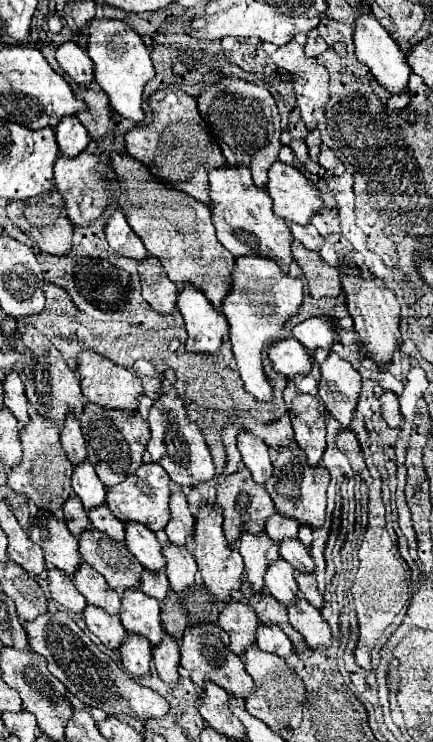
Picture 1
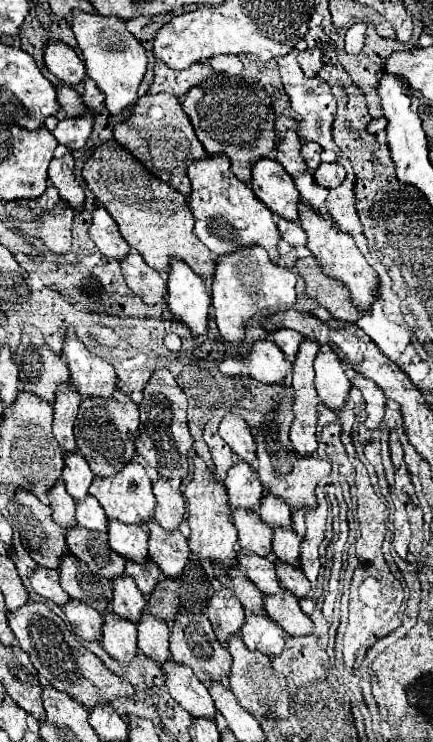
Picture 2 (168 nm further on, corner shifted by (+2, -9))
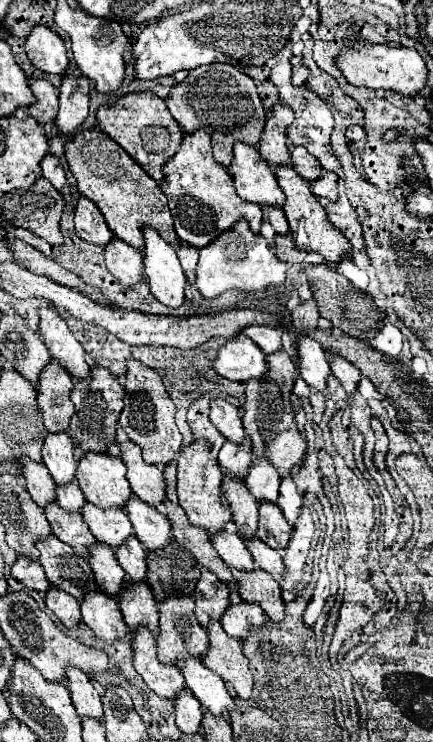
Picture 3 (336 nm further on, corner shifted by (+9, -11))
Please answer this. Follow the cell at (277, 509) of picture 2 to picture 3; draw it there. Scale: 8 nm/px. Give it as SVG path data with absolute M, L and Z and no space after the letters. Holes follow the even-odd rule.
M255 459L249 469L249 475L245 477L245 485L249 487L249 491L257 499L257 503L261 503L261 501L277 503L279 483L281 483L281 479L279 479L275 467L267 459Z

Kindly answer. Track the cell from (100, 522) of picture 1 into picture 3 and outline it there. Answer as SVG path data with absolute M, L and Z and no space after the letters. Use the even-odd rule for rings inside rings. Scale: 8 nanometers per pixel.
M77 481L57 487L57 505L63 507L69 513L81 513L83 505L85 505L85 497L81 493L81 489L77 487Z

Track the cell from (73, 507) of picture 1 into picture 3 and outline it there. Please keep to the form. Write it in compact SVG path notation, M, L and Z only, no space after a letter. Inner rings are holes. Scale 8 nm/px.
M21 459L23 465L23 477L27 479L27 491L33 497L33 501L39 507L45 507L49 503L57 503L57 483L53 483L53 477L49 475L49 469L41 463L33 463L31 459Z

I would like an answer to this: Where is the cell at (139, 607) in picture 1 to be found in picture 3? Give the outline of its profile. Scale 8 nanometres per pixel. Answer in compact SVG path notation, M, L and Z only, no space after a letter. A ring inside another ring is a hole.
M97 543L91 549L89 563L91 563L91 569L95 573L95 579L97 579L99 589L105 595L117 599L117 595L121 593L123 581L125 581L125 571L119 567L113 549L111 547L105 547L103 543Z

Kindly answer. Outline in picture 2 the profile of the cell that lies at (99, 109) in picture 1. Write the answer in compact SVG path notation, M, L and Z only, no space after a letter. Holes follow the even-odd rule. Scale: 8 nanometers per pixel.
M68 85L58 87L56 91L58 91L56 101L60 103L60 111L56 113L58 119L64 119L64 117L78 117L78 115L84 113L86 105L84 105L84 101L82 101L82 97L80 97L78 91L74 91L74 89L68 87Z

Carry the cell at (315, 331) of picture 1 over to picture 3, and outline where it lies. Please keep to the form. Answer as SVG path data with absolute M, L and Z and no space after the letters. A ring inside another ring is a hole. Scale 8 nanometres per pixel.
M253 325L253 327L245 327L243 331L251 341L255 341L265 353L271 353L271 351L281 351L281 335L283 335L283 329L279 327L259 327L259 325Z

